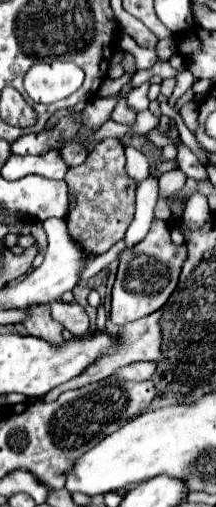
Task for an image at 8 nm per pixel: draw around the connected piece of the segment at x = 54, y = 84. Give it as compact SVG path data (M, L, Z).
M48 59L45 63L37 63L27 71L25 75L25 91L35 103L55 103L65 97L69 97L73 91L77 91L83 83L83 73L77 65L63 61L63 59Z

